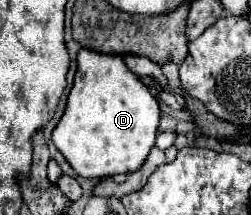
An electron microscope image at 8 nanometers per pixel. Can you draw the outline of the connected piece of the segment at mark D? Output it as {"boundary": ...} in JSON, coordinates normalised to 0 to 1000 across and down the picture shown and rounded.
{"boundary":[[[323,223],[307,251],[307,353],[275,428],[267,502],[211,605],[211,660],[227,698],[267,735],[291,791],[331,828],[410,828],[466,809],[522,809],[570,772],[594,698],[618,679],[625,586],[633,586],[633,493],[594,409],[498,307],[482,260],[386,251],[371,233]]]}

